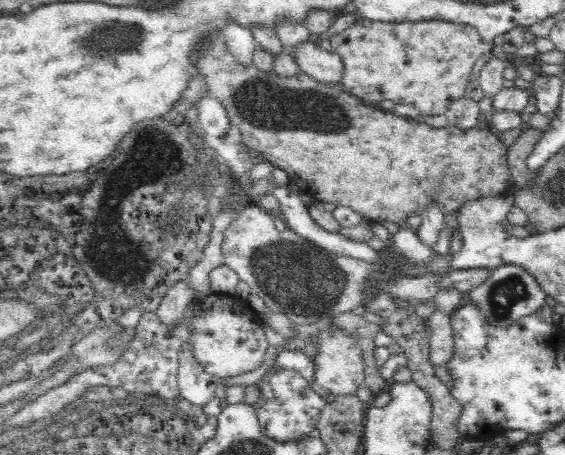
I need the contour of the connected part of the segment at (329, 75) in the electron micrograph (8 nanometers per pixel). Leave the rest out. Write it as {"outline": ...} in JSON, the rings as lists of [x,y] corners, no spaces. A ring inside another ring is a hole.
{"outline":[[[312,41],[303,42],[295,50],[284,52],[293,55],[301,72],[312,76],[319,82],[338,86],[343,76],[343,61],[341,57],[331,51],[321,49],[319,44]]]}

